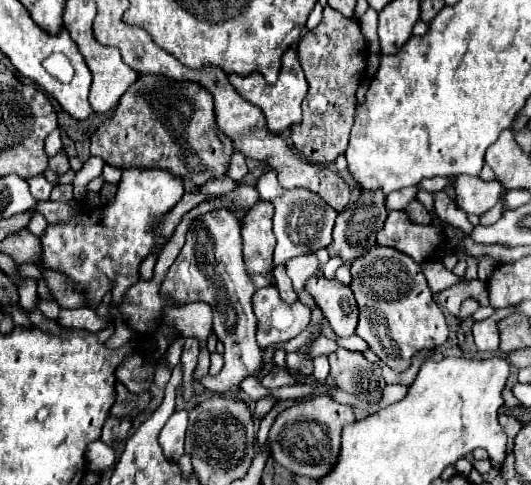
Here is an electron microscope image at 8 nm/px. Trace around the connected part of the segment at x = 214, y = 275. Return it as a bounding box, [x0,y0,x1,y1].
[161,208,263,396]

